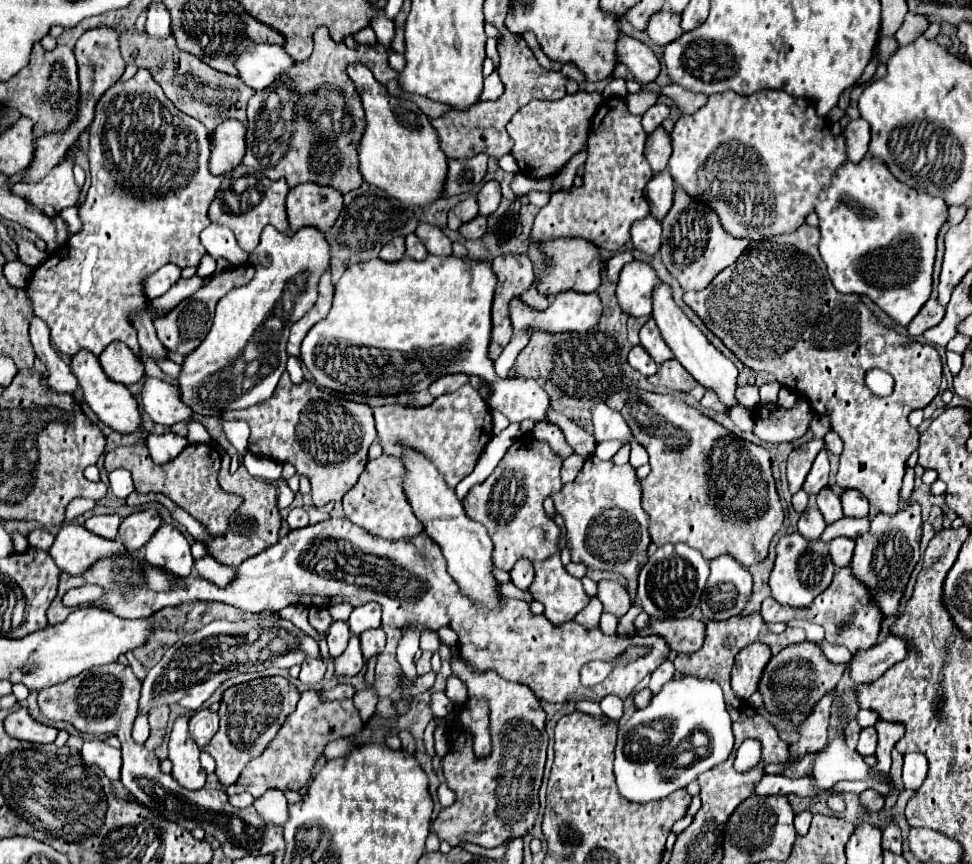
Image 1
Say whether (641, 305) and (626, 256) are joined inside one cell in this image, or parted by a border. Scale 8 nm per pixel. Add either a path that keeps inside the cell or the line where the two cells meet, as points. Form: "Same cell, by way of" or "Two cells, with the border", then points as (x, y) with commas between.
Two cells, with the border (616, 283), (619, 281), (619, 276), (621, 270), (623, 270), (623, 266), (625, 264), (629, 264), (629, 262), (633, 262), (634, 260)

